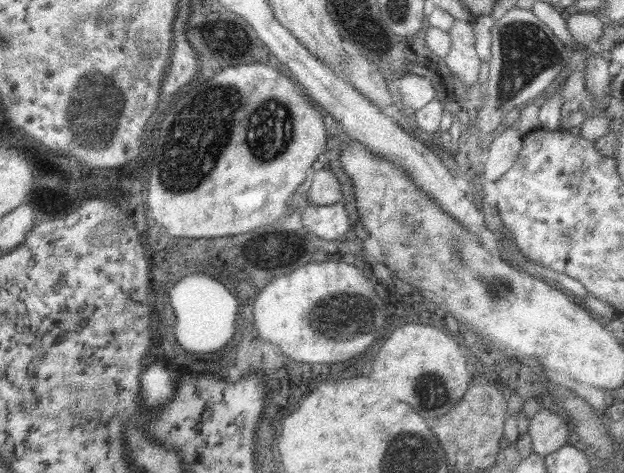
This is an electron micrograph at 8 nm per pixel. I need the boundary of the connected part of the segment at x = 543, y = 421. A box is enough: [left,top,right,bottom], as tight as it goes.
[528,408,570,457]

